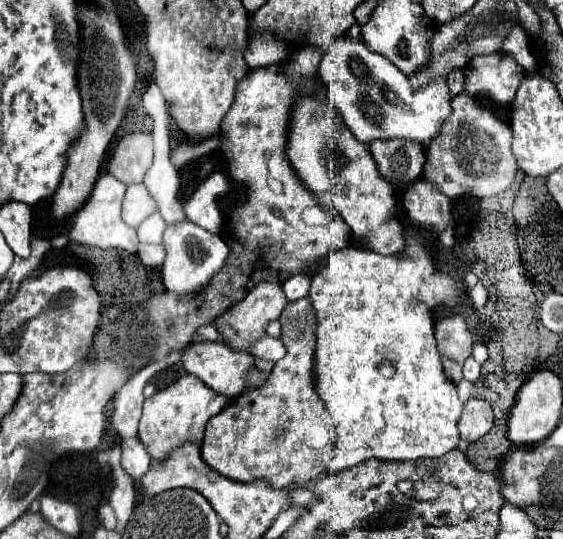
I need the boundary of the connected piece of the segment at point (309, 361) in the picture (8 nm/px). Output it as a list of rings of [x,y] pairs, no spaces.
[[[305,297],[289,303],[279,321],[283,325],[281,339],[289,345],[289,355],[275,363],[275,369],[261,389],[245,391],[219,415],[209,419],[203,461],[217,473],[241,483],[263,479],[273,489],[287,489],[293,485],[309,487],[329,471],[323,451],[329,451],[333,439],[329,413],[313,385],[315,319],[309,299]]]

